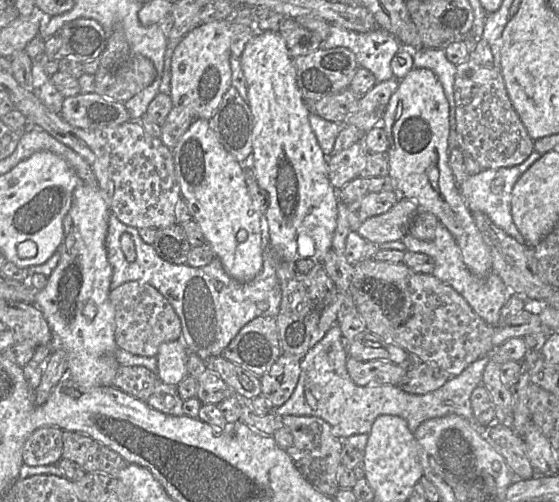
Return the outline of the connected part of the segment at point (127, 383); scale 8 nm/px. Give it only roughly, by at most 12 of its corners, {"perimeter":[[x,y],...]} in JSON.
{"perimeter":[[120,365],[112,386],[146,402],[159,378],[144,366]]}

